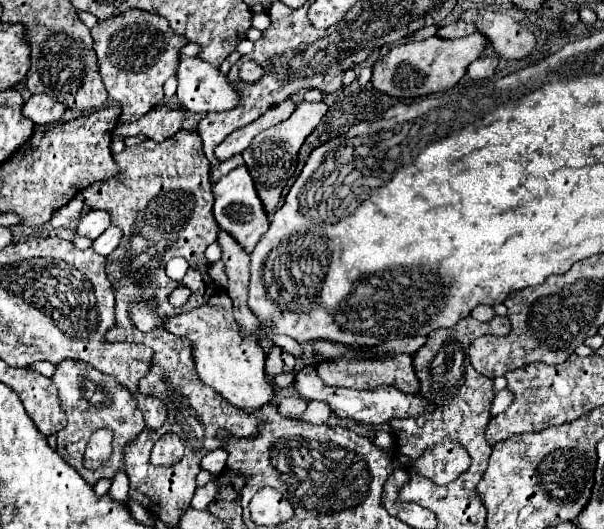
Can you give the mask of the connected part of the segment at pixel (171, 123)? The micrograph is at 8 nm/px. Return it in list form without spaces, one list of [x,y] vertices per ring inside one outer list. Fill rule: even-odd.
[[[159,105],[159,107],[151,109],[149,113],[145,113],[145,117],[137,119],[133,123],[117,125],[113,135],[121,137],[121,139],[131,137],[131,135],[145,135],[147,139],[151,139],[155,143],[163,143],[165,139],[173,137],[177,131],[183,129],[183,119],[185,119],[185,107]]]

